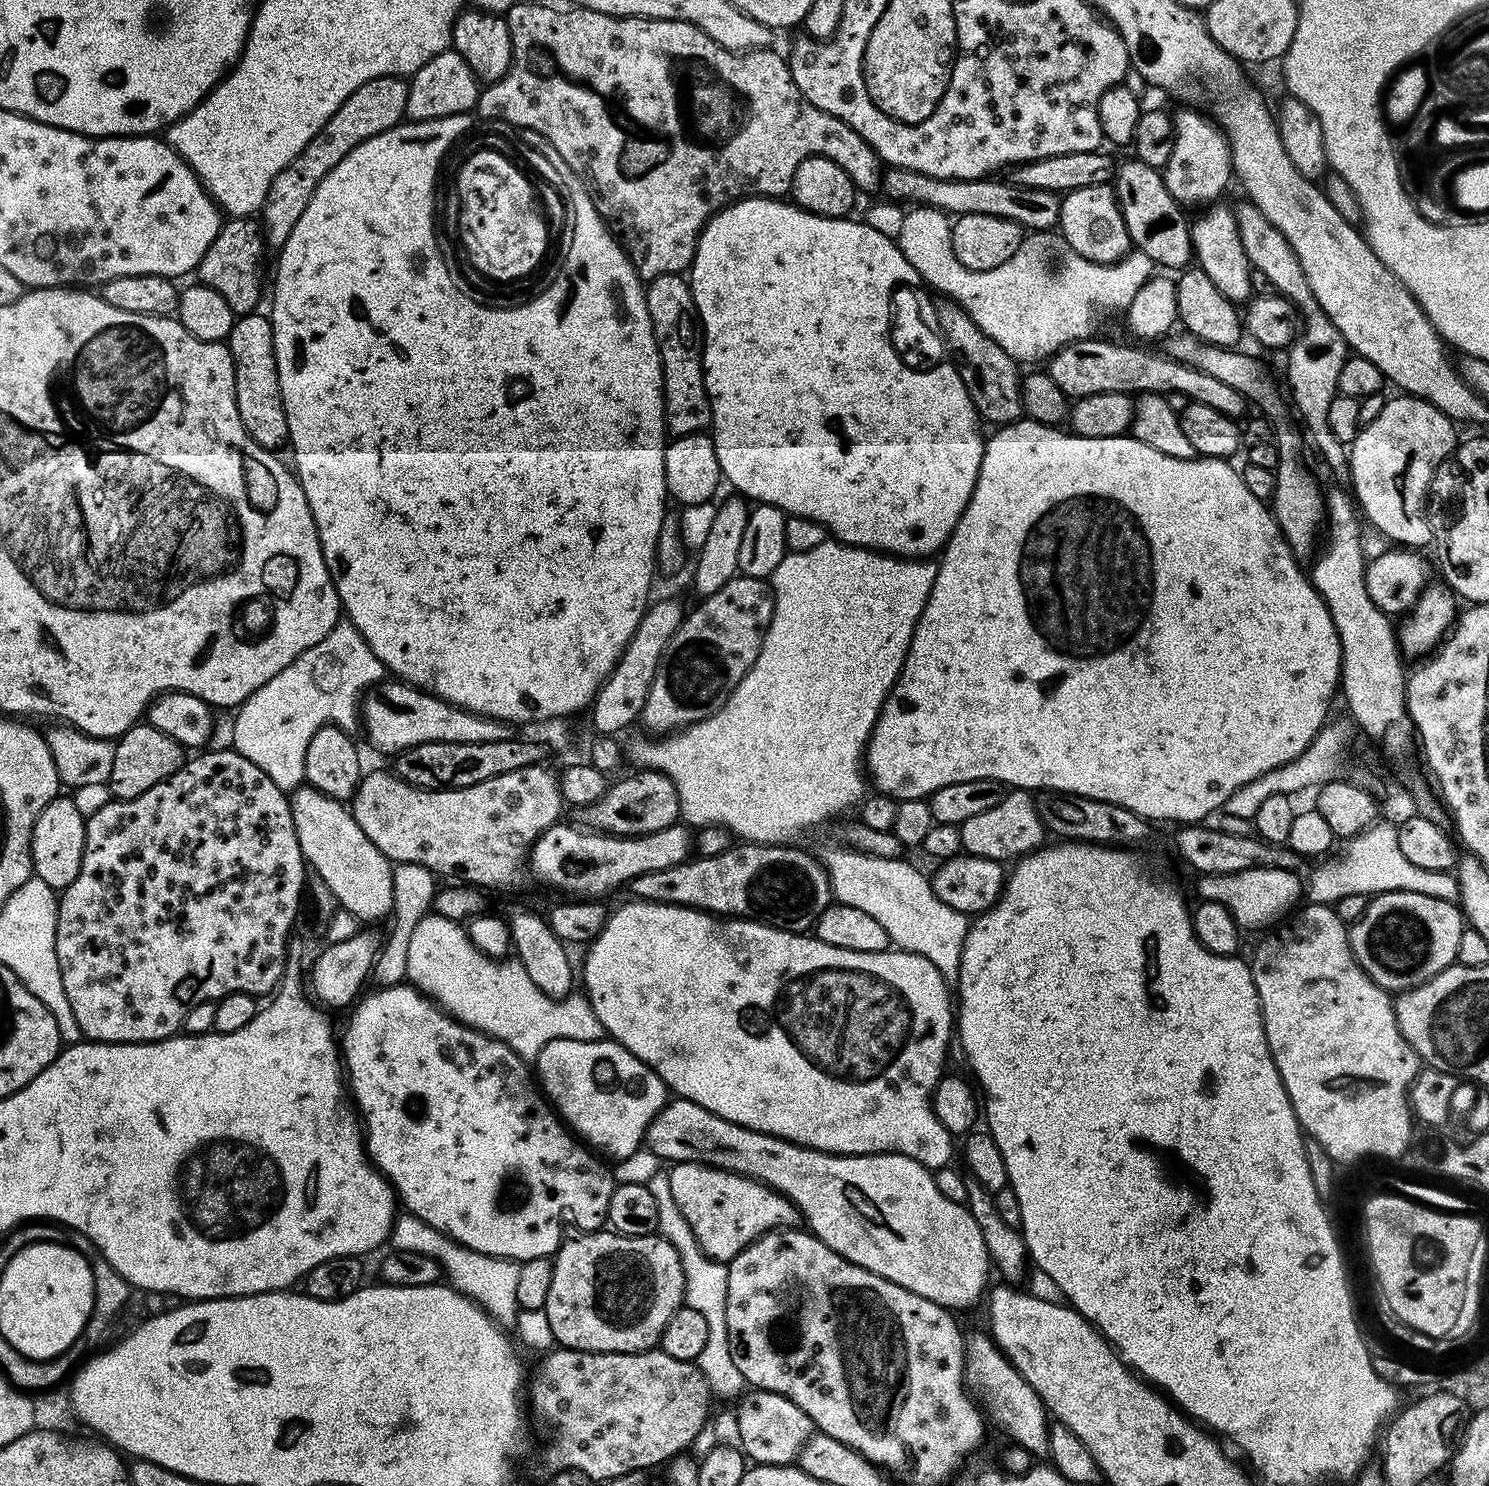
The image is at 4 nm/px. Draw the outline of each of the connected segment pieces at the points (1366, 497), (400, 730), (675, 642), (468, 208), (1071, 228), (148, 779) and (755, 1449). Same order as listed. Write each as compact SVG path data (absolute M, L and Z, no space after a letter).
M1396 394L1396 397L1389 399L1382 406L1382 414L1378 414L1378 418L1374 418L1374 422L1363 425L1360 433L1356 435L1355 440L1350 445L1350 451L1348 454L1348 466L1350 469L1350 485L1352 484L1351 491L1354 493L1355 503L1358 505L1359 511L1362 513L1363 519L1373 524L1378 531L1384 536L1389 536L1390 539L1396 540L1397 545L1407 546L1412 550L1423 549L1423 544L1426 546L1432 544L1432 531L1430 530L1430 522L1428 521L1428 498L1430 495L1430 489L1432 486L1432 476L1436 473L1436 468L1447 460L1452 455L1457 443L1458 437L1456 437L1457 425L1451 420L1446 413L1442 410L1438 410L1432 404L1426 403L1424 400L1407 394Z
M381 682L362 697L362 732L380 752L399 754L422 742L498 742L513 739L514 732L503 720L492 720L439 700L431 692L403 682Z
M737 574L717 593L703 597L699 601L701 604L693 612L691 609L685 615L680 629L666 646L656 677L650 686L650 694L646 698L642 724L652 731L649 733L672 734L688 728L691 724L697 724L713 716L728 701L730 694L740 685L750 666L754 666L762 650L762 642L774 614L775 601L768 580Z
M494 150L476 151L460 168L456 178L462 240L471 264L486 276L514 280L530 273L548 248L550 226L539 207L529 180L504 155Z
M1112 184L1082 186L1082 190L1063 193L1058 232L1071 251L1095 263L1114 264L1128 255L1133 247L1120 203L1116 201L1116 189Z
M146 722L135 724L130 730L115 741L114 766L111 767L107 780L109 793L117 800L138 798L138 794L146 794L150 786L158 786L166 778L170 778L186 763L185 749L180 743L162 730L154 730Z
M752 1390L740 1402L740 1409L736 1412L736 1428L740 1431L738 1444L745 1457L753 1465L791 1465L799 1461L802 1446L814 1434L812 1419L793 1400L787 1400L776 1392Z

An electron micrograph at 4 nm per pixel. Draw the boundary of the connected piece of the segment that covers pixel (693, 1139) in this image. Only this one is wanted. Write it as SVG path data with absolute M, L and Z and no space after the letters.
M679 1098L669 1099L654 1122L650 1122L646 1148L667 1162L708 1164L712 1168L725 1168L727 1172L761 1180L795 1204L807 1231L830 1246L830 1250L845 1256L851 1264L862 1266L943 1308L972 1308L979 1300L981 1303L989 1287L990 1261L978 1222L974 1222L965 1205L945 1198L942 1190L938 1190L935 1175L914 1158L902 1156L899 1152L846 1156L804 1148L780 1136L738 1126L698 1106L698 1102Z

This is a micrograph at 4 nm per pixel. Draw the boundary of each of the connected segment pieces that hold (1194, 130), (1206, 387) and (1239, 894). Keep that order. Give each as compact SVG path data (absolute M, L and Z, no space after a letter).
M1188 108L1182 109L1174 116L1174 151L1170 154L1170 162L1166 162L1162 169L1162 175L1166 182L1166 190L1170 190L1173 198L1182 206L1208 206L1219 201L1216 199L1227 190L1228 183L1233 183L1234 180L1232 151L1228 140L1219 127L1207 115L1205 116L1200 112L1191 112Z
M1089 338L1078 340L1058 349L1047 361L1046 371L1058 387L1070 398L1102 394L1103 392L1127 392L1129 394L1143 394L1145 392L1159 392L1173 394L1177 392L1185 396L1185 401L1202 406L1210 406L1213 410L1233 418L1240 418L1246 407L1244 395L1234 386L1226 386L1219 378L1213 378L1189 364L1169 358L1167 355L1158 356L1130 344L1115 344L1112 340L1096 340Z
M1251 867L1230 875L1201 875L1197 879L1199 880L1198 892L1203 901L1214 900L1220 903L1229 903L1230 896L1234 896L1234 902L1232 901L1233 916L1241 929L1254 930L1264 926L1268 928L1283 921L1291 913L1291 910L1299 905L1298 900L1303 897L1304 885L1303 879L1299 876L1297 871L1279 870L1278 867Z

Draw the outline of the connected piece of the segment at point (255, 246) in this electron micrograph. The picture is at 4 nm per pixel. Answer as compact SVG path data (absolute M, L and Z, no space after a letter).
M233 216L225 219L218 230L218 238L210 242L210 250L202 258L202 262L196 267L195 275L199 283L210 286L210 290L218 290L226 302L230 302L230 310L237 316L249 316L257 311L256 303L260 300L260 267L264 264L264 252L266 253L266 232L259 219L251 216Z

